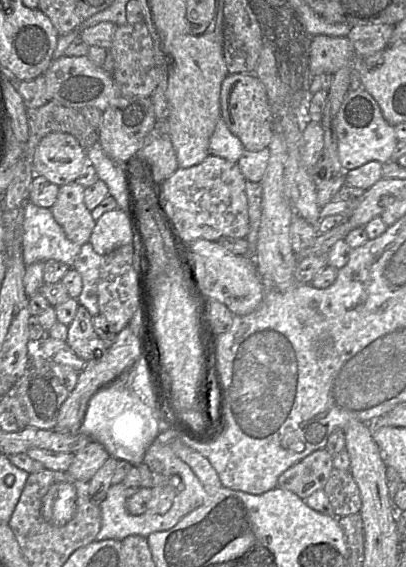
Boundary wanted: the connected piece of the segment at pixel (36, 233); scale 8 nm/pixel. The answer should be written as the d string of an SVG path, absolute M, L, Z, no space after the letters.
M28 202L23 222L23 260L25 265L54 259L72 267L81 245L70 241L49 208Z

